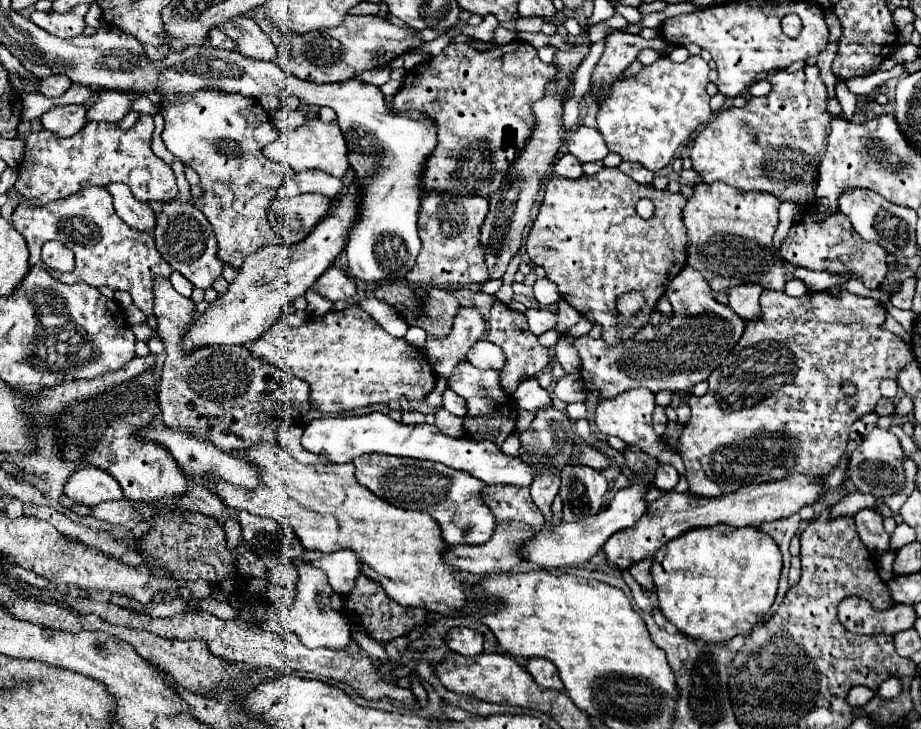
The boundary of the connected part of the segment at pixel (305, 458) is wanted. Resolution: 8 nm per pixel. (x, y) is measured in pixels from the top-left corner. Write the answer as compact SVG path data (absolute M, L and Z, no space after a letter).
M280 424L280 426L276 428L276 438L278 438L280 446L282 446L290 456L294 456L298 462L304 462L304 464L324 462L324 464L326 464L326 460L322 460L322 456L314 456L314 454L310 454L310 452L306 452L306 450L302 448L302 444L300 444L302 428L300 428L300 426Z

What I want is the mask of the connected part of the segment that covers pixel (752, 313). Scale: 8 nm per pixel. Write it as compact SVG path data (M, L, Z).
M742 284L734 286L728 290L728 306L746 322L758 320L760 312L760 294L762 294L760 284Z

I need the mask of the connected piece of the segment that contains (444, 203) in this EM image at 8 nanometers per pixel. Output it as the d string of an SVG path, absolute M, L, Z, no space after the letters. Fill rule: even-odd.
M428 192L422 200L418 236L422 240L414 268L406 274L410 284L432 284L458 288L464 284L482 284L486 280L484 250L480 246L480 226L488 214L486 196L454 196L448 192Z

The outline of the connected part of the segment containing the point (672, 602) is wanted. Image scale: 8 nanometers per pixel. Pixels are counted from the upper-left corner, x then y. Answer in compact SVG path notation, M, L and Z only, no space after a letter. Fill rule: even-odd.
M724 524L714 528L696 528L682 534L680 538L670 540L666 544L666 552L660 552L652 566L660 610L666 620L672 622L682 634L708 644L728 642L734 636L752 632L752 628L768 614L770 606L774 604L780 572L782 554L770 536L758 532L756 528L730 528Z

